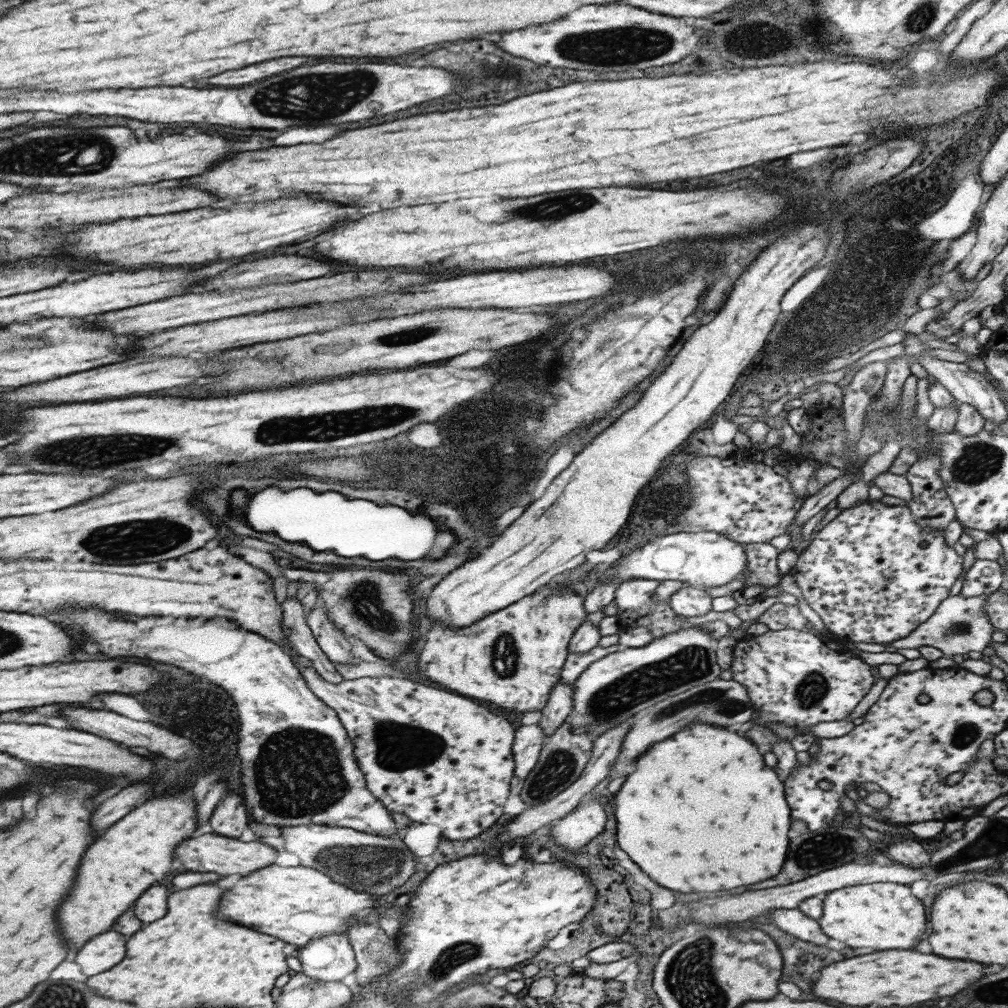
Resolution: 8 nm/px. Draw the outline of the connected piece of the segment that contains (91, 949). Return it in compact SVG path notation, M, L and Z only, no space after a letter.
M105 932L87 940L75 954L75 964L79 964L85 976L93 976L115 966L125 954L125 936L117 932Z

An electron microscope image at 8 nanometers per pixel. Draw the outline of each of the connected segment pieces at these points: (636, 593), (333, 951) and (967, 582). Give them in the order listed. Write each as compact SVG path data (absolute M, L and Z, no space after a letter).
M642 578L629 579L620 582L615 590L613 600L617 605L617 616L619 620L619 626L636 627L643 625L649 627L650 633L653 638L660 637L661 635L668 635L672 632L677 632L687 627L699 627L705 629L705 632L709 632L713 639L720 639L722 636L729 634L729 627L722 620L709 621L705 624L688 624L684 620L680 620L677 615L671 610L667 600L661 602L654 602L652 600L653 594L655 594L655 587L659 584L658 580L645 580Z
M345 933L329 934L298 950L301 972L320 982L340 982L356 969L354 952Z
M975 559L964 576L959 595L967 597L990 594L998 589L1006 575L997 560Z

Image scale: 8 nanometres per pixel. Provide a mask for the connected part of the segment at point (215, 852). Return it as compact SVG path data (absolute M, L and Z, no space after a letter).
M206 833L197 836L197 838L183 840L177 846L175 858L183 864L185 870L193 870L193 872L215 872L215 874L221 874L221 876L229 876L229 874L247 876L252 874L254 870L260 870L260 868L274 864L273 860L277 858L277 851L265 843L258 841L242 842L238 839Z

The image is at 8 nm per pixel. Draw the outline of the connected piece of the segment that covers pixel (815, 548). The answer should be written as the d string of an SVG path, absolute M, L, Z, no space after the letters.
M862 502L857 506L843 509L832 520L827 522L816 533L814 538L803 549L797 557L795 565L790 568L788 574L793 576L803 600L807 602L807 606L819 615L819 618L827 629L836 639L849 640L851 642L867 642L867 644L889 644L892 640L899 640L917 628L918 624L925 622L937 608L937 605L947 597L949 588L956 581L961 572L962 556L957 554L953 547L946 543L942 532L937 529L920 527L914 520L913 516L906 507L900 505L886 505L884 503L871 502L871 504Z

